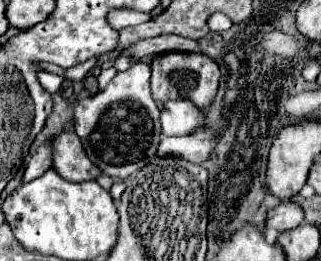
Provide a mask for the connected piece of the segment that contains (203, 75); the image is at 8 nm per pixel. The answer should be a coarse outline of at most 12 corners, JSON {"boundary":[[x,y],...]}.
{"boundary":[[203,53],[151,63],[153,99],[209,107],[219,67]]}

